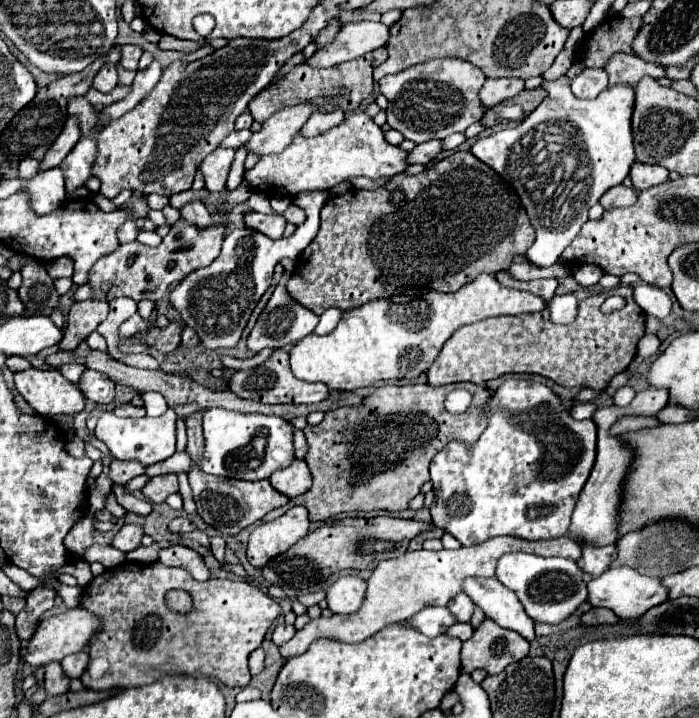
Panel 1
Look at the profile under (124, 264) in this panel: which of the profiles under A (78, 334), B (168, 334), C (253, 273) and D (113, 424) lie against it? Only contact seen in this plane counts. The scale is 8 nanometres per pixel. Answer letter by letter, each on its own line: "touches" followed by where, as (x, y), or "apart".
A: touches (99, 300)
B: apart
C: touches (206, 265)
D: apart

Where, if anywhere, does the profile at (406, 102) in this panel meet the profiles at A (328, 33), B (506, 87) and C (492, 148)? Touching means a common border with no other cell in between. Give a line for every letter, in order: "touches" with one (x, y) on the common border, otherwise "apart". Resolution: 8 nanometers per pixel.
A: apart
B: touches (479, 96)
C: apart

